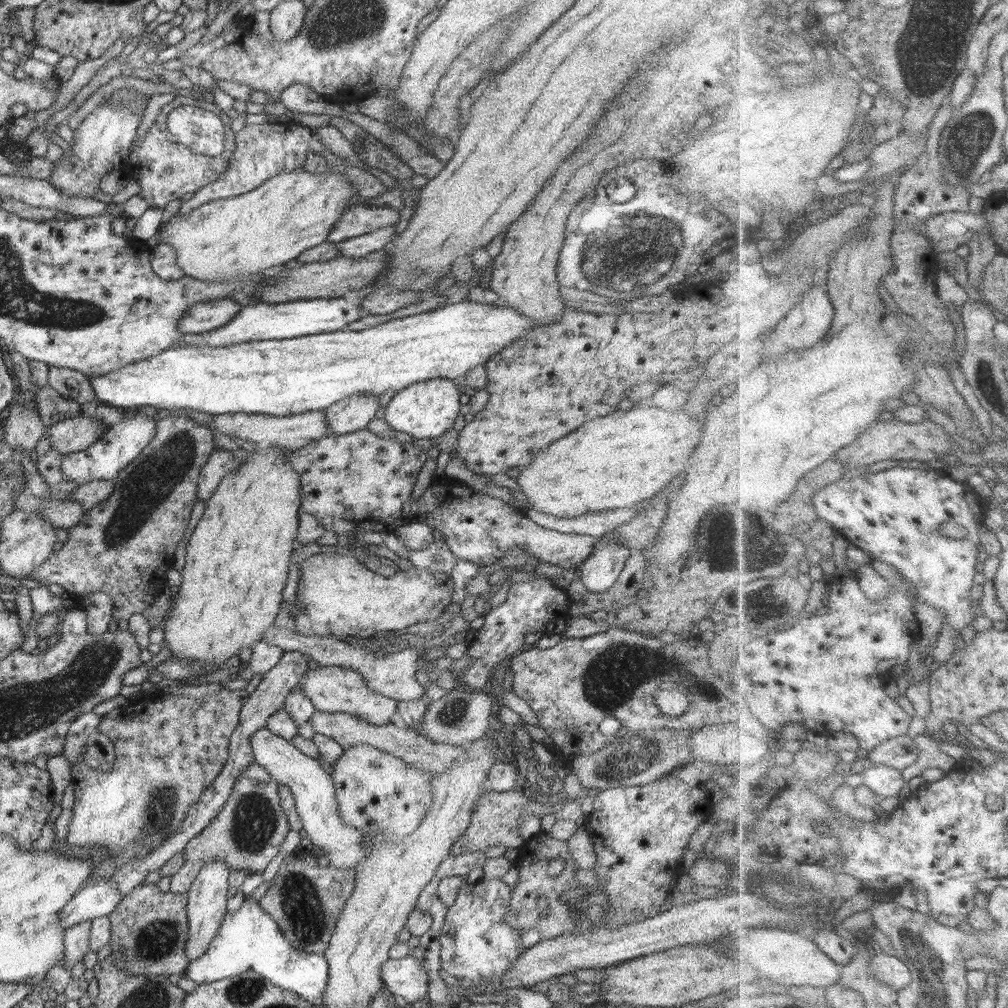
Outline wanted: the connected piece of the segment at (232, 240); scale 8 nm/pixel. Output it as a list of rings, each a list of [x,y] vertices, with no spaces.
[[[304,168],[273,176],[258,188],[240,196],[213,200],[192,209],[187,217],[175,215],[170,221],[163,221],[158,236],[162,244],[170,244],[176,251],[176,264],[191,276],[202,282],[235,282],[249,280],[263,274],[272,267],[282,265],[309,248],[314,248],[326,241],[332,225],[344,214],[345,208],[353,203],[350,197],[357,190],[347,182],[341,172],[329,168],[324,173],[311,174]]]

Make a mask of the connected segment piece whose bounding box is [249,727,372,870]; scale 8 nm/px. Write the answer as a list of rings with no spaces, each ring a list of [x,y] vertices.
[[[266,727],[252,733],[249,743],[253,750],[253,760],[263,766],[279,786],[288,786],[290,789],[303,823],[302,827],[312,844],[322,848],[322,856],[326,858],[327,864],[338,870],[356,870],[358,864],[362,864],[362,860],[372,850],[370,838],[364,831],[344,825],[342,817],[338,815],[336,789],[331,773],[324,770],[318,759],[306,756],[289,740],[274,734]]]

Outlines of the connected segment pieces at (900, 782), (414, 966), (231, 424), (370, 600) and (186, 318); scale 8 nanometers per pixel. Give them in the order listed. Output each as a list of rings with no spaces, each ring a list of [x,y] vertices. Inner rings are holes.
[[[886,764],[873,765],[862,772],[863,785],[872,788],[883,799],[904,798],[908,782],[902,770]]]
[[[411,954],[382,963],[381,979],[385,988],[406,1004],[428,998],[428,973]]]
[[[316,410],[304,414],[288,416],[268,416],[267,414],[244,414],[243,412],[213,415],[212,421],[207,424],[212,431],[222,432],[234,441],[243,440],[256,443],[257,445],[268,444],[282,447],[288,451],[296,451],[320,438],[328,438],[333,433],[327,427],[325,411]]]
[[[368,545],[367,552],[378,556],[385,556],[398,565],[399,571],[390,579],[382,577],[370,571],[356,558],[352,552],[335,553],[325,555],[316,553],[299,562],[300,570],[297,588],[297,600],[299,606],[303,606],[292,618],[291,628],[298,634],[310,636],[332,636],[341,639],[343,636],[356,636],[360,630],[373,628],[378,632],[394,632],[404,630],[417,622],[426,622],[439,618],[446,607],[452,604],[452,593],[454,592],[451,575],[446,573],[431,573],[421,569],[397,552],[386,548],[384,545]]]
[[[230,299],[198,302],[192,305],[192,308],[188,308],[180,318],[180,333],[182,335],[206,334],[218,330],[224,324],[232,322],[232,318],[242,308],[242,304]]]

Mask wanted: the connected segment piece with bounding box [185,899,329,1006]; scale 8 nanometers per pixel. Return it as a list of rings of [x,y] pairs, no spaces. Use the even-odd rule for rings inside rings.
[[[246,899],[242,906],[234,912],[227,912],[214,941],[210,943],[208,950],[194,961],[190,961],[185,974],[195,983],[204,984],[217,980],[222,980],[231,976],[242,973],[253,972],[257,975],[268,979],[274,986],[283,988],[301,996],[306,1002],[318,1006],[323,1004],[324,991],[327,987],[329,964],[323,954],[312,954],[302,952],[294,948],[292,944],[286,940],[284,934],[279,930],[277,923],[269,916],[267,912],[254,901]]]

